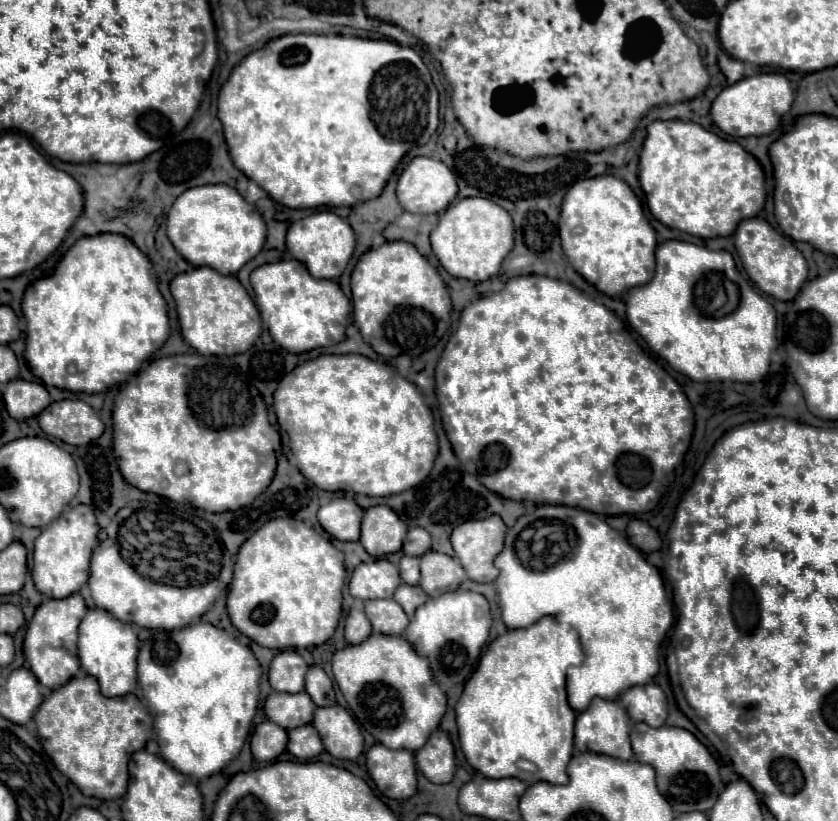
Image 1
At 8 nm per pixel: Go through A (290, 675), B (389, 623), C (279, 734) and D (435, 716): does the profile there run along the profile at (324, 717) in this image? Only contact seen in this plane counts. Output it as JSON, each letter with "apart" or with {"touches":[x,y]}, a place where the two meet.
{"A":"apart","B":"apart","C":"apart","D":{"touches":[354,717]}}

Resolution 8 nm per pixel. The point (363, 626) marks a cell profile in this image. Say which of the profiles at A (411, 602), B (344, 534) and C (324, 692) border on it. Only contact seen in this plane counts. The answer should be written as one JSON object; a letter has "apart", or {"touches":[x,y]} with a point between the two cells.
{"A":"apart","B":"apart","C":"apart"}

